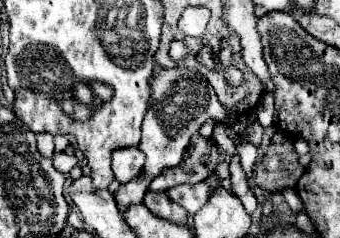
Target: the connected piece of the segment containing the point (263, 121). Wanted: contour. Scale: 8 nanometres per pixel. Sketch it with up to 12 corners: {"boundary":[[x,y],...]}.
{"boundary":[[263,93],[255,113],[263,129],[273,127],[273,95]]}

